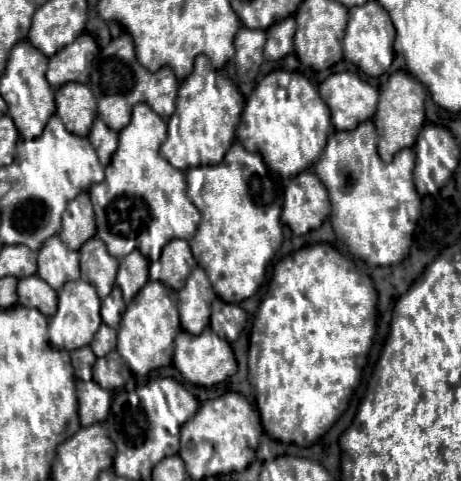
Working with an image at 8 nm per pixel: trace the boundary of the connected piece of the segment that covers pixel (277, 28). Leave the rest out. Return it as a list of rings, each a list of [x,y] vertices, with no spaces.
[[[289,16],[267,30],[267,44],[265,44],[265,58],[279,60],[293,52],[293,36],[295,36],[295,18]]]

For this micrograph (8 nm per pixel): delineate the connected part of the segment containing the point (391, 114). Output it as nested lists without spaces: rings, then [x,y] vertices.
[[[405,70],[391,74],[387,84],[383,84],[379,88],[379,106],[377,106],[377,114],[375,114],[373,122],[375,122],[377,134],[379,134],[377,150],[379,150],[379,156],[383,158],[383,162],[391,162],[395,152],[399,152],[403,148],[411,148],[415,144],[415,138],[425,122],[425,104],[423,102],[425,102],[423,84]]]

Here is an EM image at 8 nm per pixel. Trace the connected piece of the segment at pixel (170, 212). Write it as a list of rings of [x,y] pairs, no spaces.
[[[135,104],[129,126],[119,132],[119,148],[115,150],[111,164],[105,168],[105,180],[101,188],[95,184],[89,190],[97,216],[97,234],[101,238],[107,236],[107,218],[97,212],[97,204],[115,202],[117,206],[121,206],[121,218],[127,218],[125,222],[129,224],[129,230],[133,230],[129,232],[129,238],[137,242],[138,236],[137,248],[151,262],[159,260],[159,254],[169,240],[191,240],[201,220],[199,210],[187,196],[185,174],[181,170],[175,170],[159,154],[163,138],[167,138],[165,120],[147,104]]]

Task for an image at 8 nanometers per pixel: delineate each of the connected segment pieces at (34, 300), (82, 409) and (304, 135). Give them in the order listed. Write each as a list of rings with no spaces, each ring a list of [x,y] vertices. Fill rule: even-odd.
[[[37,274],[21,278],[17,286],[19,304],[27,308],[37,308],[43,316],[53,316],[57,310],[57,292],[47,286]]]
[[[77,380],[77,400],[79,400],[79,418],[81,426],[91,426],[95,422],[103,422],[109,414],[112,395],[103,390],[97,382],[81,382]]]
[[[289,70],[269,72],[247,98],[237,128],[237,140],[247,152],[259,152],[267,166],[283,178],[311,168],[327,144],[331,130],[331,114],[319,98],[317,88],[301,74]]]

